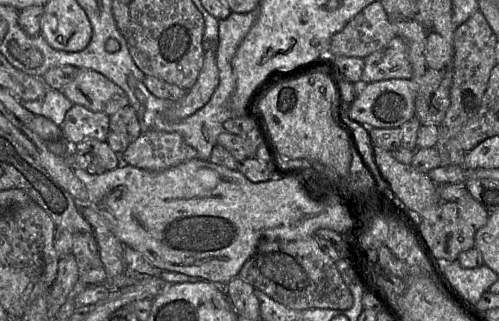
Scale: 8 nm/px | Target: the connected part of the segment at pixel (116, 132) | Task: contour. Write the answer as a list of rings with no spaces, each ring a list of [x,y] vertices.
[[[127,105],[110,116],[106,143],[114,152],[121,154],[141,132],[136,111]]]

